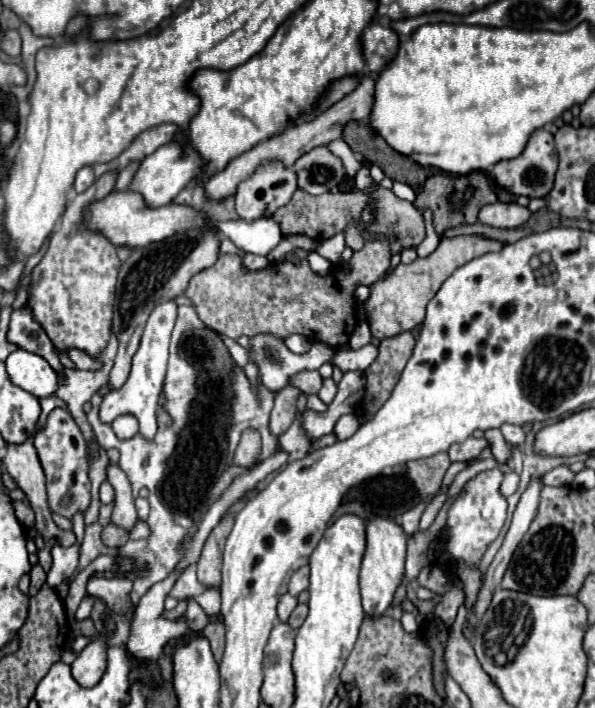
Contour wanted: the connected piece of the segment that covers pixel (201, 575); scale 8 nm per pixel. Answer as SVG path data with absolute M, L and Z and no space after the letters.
M232 516L222 518L220 524L208 536L200 562L198 562L198 580L206 588L220 588L220 558L224 552L224 542L232 530Z

